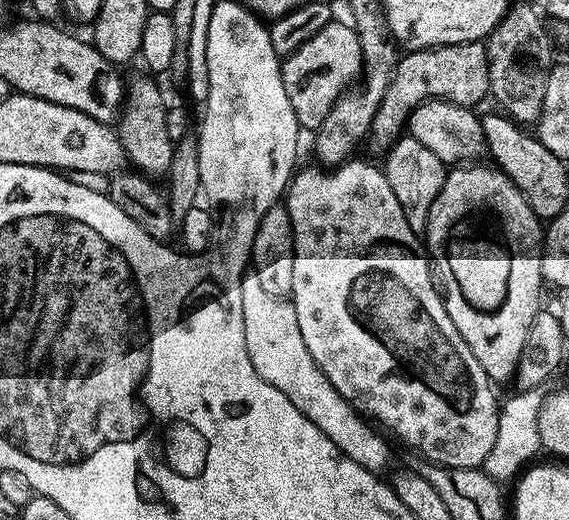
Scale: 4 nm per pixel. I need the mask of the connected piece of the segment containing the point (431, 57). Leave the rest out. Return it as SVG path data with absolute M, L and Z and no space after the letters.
M482 42L429 47L426 51L407 51L396 64L390 89L373 117L370 142L375 142L383 149L390 148L408 126L409 112L421 103L448 99L459 107L477 106L483 98L488 98L491 90L489 69L487 49Z

